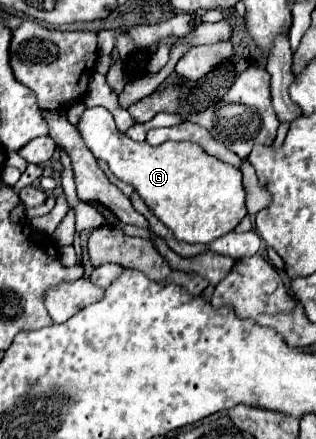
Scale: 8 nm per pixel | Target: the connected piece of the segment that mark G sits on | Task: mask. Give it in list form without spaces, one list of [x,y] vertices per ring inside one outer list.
[[[104,106],[88,108],[82,114],[78,130],[92,154],[104,160],[122,182],[134,186],[148,210],[180,242],[210,244],[232,232],[248,214],[242,172],[210,156],[200,144],[164,142],[152,146],[148,142],[134,142],[116,128],[112,114]]]

